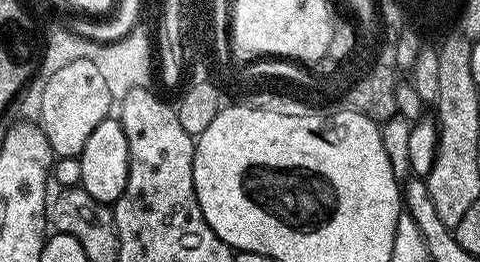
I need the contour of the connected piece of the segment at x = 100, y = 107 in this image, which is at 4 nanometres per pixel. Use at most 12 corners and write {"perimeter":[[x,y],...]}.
{"perimeter":[[75,58],[46,81],[38,121],[79,157],[111,116],[112,81]]}

